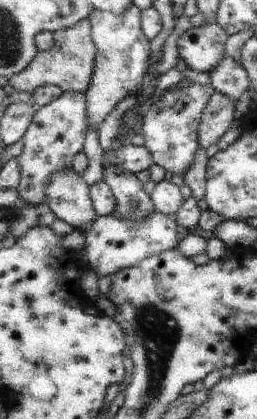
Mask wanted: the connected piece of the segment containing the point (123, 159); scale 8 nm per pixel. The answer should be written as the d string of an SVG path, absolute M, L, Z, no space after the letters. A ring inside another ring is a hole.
M127 144L118 151L105 152L102 163L103 168L115 165L116 167L123 167L136 175L151 168L153 164L155 164L153 155L145 144Z

